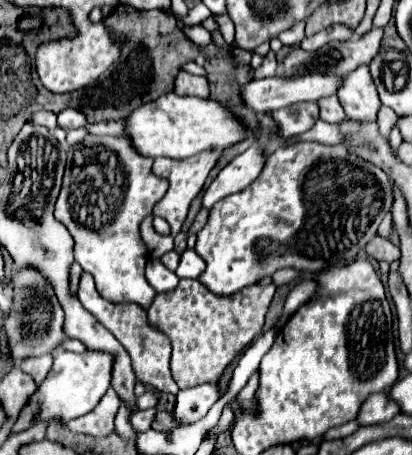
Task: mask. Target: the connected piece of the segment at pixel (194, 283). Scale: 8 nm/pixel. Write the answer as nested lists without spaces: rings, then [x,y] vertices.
[[[180,279],[174,291],[156,295],[148,307],[148,321],[170,337],[170,371],[180,390],[220,381],[232,359],[262,331],[274,291],[274,285],[248,285],[232,297],[216,297],[198,279]]]

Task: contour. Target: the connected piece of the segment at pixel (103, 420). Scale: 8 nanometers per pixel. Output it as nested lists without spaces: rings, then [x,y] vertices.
[[[110,387],[108,393],[100,399],[96,409],[90,413],[68,422],[68,428],[74,433],[92,435],[92,437],[106,437],[114,431],[114,415],[118,411],[120,399],[116,391]]]

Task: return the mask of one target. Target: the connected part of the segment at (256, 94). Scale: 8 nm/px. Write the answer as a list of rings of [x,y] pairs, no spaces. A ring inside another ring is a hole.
[[[304,75],[294,79],[270,77],[246,83],[240,97],[254,113],[266,113],[292,103],[318,101],[320,97],[334,95],[338,85],[340,77],[334,75]]]

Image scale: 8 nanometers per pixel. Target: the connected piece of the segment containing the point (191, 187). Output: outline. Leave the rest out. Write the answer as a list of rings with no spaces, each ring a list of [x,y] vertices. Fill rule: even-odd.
[[[204,151],[204,153],[196,153],[196,155],[192,155],[192,157],[186,157],[186,159],[168,159],[168,157],[158,157],[158,159],[154,159],[154,167],[152,167],[154,173],[156,173],[158,177],[168,179],[168,183],[170,183],[166,195],[156,203],[154,215],[160,215],[162,219],[166,219],[166,221],[170,223],[170,227],[172,227],[172,237],[178,235],[178,231],[180,231],[180,227],[182,227],[186,215],[188,215],[188,207],[190,207],[192,199],[200,193],[200,189],[202,189],[206,177],[208,177],[210,169],[214,167],[216,159],[218,159],[218,151]]]

